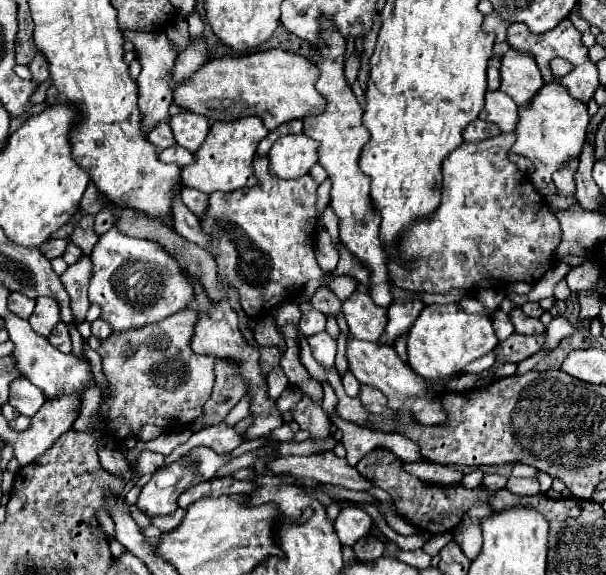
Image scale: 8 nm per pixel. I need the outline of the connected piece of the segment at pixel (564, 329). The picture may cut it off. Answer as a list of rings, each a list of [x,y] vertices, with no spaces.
[[[554,317],[552,323],[548,325],[548,331],[546,331],[546,345],[544,349],[556,349],[558,343],[564,339],[564,337],[570,337],[574,331],[578,331],[580,327],[572,325],[568,319],[564,317]]]

